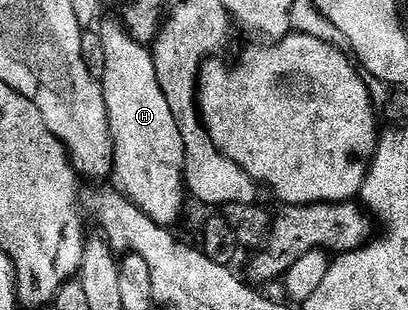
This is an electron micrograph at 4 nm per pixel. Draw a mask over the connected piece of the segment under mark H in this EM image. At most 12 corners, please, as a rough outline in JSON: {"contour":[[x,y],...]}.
{"contour":[[101,20],[119,188],[154,223],[186,198],[151,48]]}

